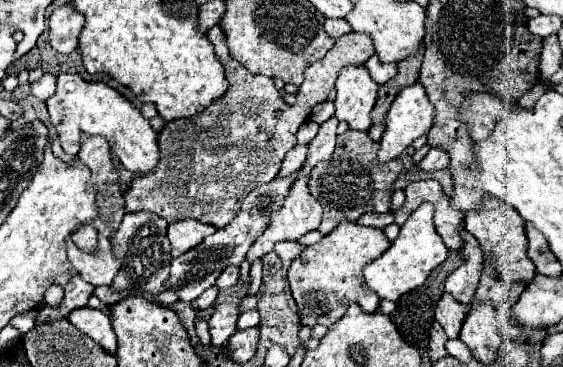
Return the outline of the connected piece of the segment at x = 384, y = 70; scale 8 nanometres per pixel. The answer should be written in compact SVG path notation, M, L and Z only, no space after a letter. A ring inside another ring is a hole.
M372 55L366 63L366 69L370 71L370 77L378 83L378 85L384 85L386 81L390 81L396 73L398 73L398 65L396 63L382 63L378 59L378 55Z

